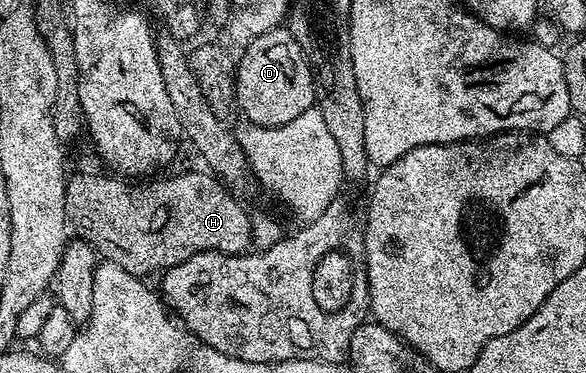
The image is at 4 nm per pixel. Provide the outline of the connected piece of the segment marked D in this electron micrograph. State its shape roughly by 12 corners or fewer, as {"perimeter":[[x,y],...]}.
{"perimeter":[[289,26],[237,56],[245,122],[279,127],[316,103],[314,73]]}

